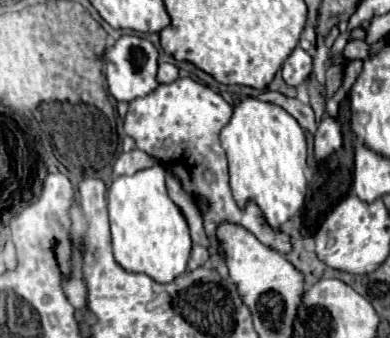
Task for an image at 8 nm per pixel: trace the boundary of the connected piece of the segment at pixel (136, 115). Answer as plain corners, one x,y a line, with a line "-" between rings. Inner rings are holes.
177,78
171,84
159,84
155,92
143,98
135,98
129,104
125,116
125,132
135,140
137,148
153,156
161,164
177,164
181,169
169,169
181,181
183,190
191,194
203,214
205,234
209,240
217,240
215,230
221,222
239,224
255,234
269,248
289,254
291,240
283,230
273,230
255,202
247,202
245,210
237,206
229,190
227,158
219,144
221,128
231,120
233,108
223,100
221,94
195,82
193,78

